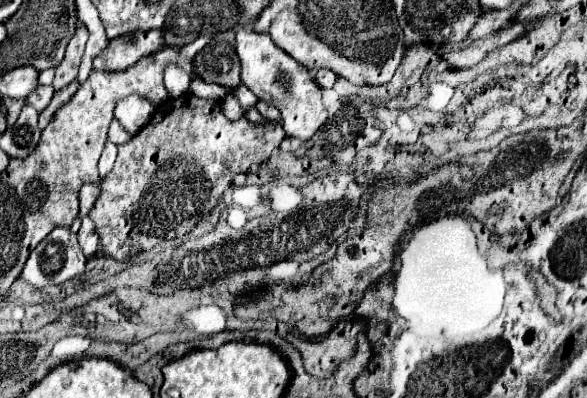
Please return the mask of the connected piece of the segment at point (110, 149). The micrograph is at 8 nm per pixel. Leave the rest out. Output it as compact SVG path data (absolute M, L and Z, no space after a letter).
M106 143L104 153L102 153L102 157L100 157L100 163L98 163L100 177L106 177L106 175L112 171L114 161L116 161L116 145L114 145L114 143Z

